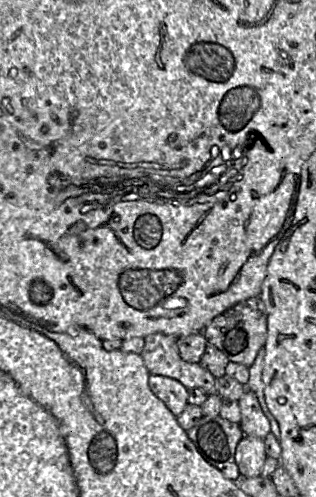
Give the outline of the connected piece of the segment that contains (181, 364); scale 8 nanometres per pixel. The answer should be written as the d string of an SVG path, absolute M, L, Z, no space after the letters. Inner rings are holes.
M161 333L144 337L140 355L149 373L176 379L187 389L200 388L207 395L216 394L216 378L199 363L189 363L181 358L177 338Z

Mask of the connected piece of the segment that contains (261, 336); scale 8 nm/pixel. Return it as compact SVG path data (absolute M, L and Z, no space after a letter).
M259 296L243 300L214 317L202 331L207 343L221 350L230 361L250 367L264 347L267 337L267 317Z

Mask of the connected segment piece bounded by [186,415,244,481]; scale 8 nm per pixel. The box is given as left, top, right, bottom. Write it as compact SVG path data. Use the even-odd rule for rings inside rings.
M219 415L205 416L187 430L203 458L219 469L225 478L237 481L240 471L235 462L235 450L244 433L239 423L230 422Z

